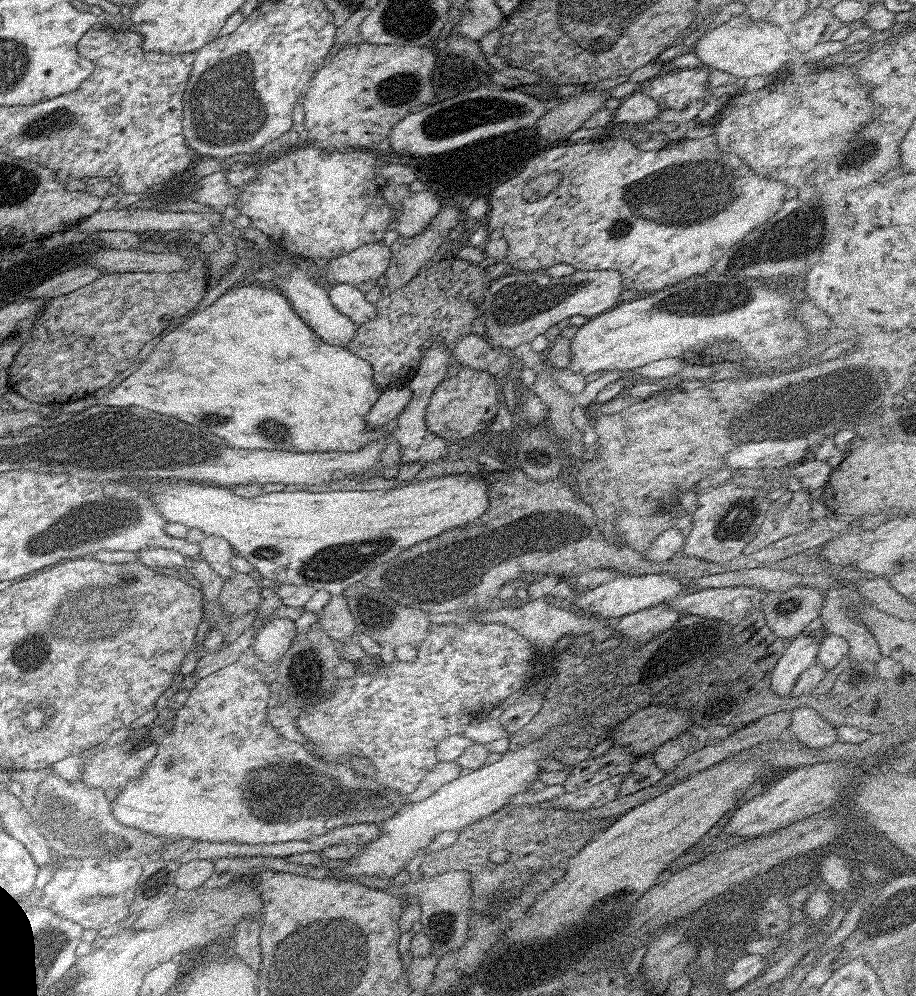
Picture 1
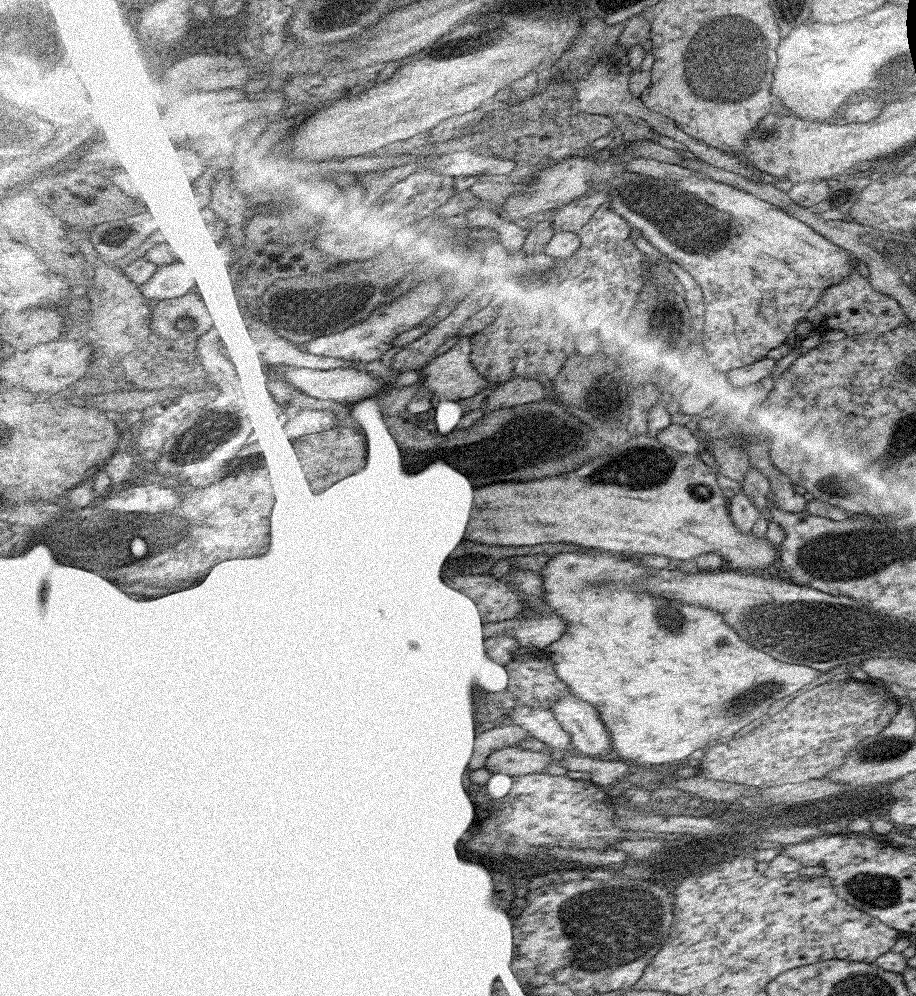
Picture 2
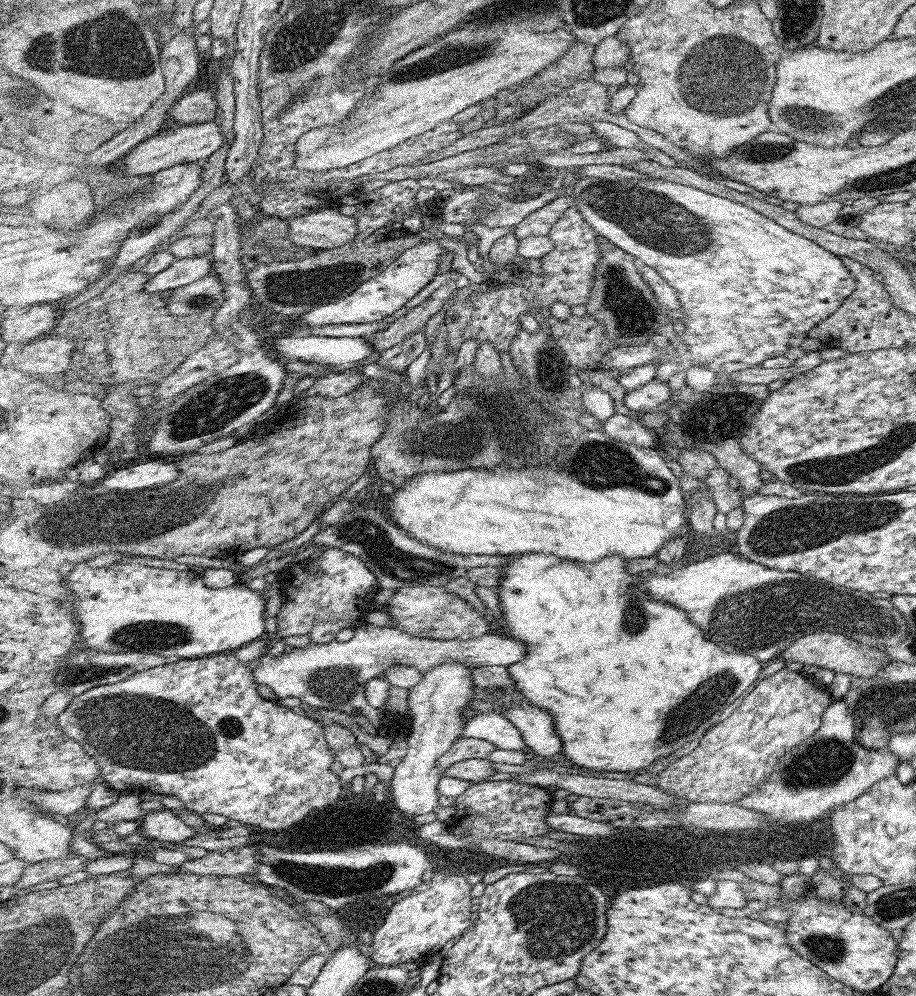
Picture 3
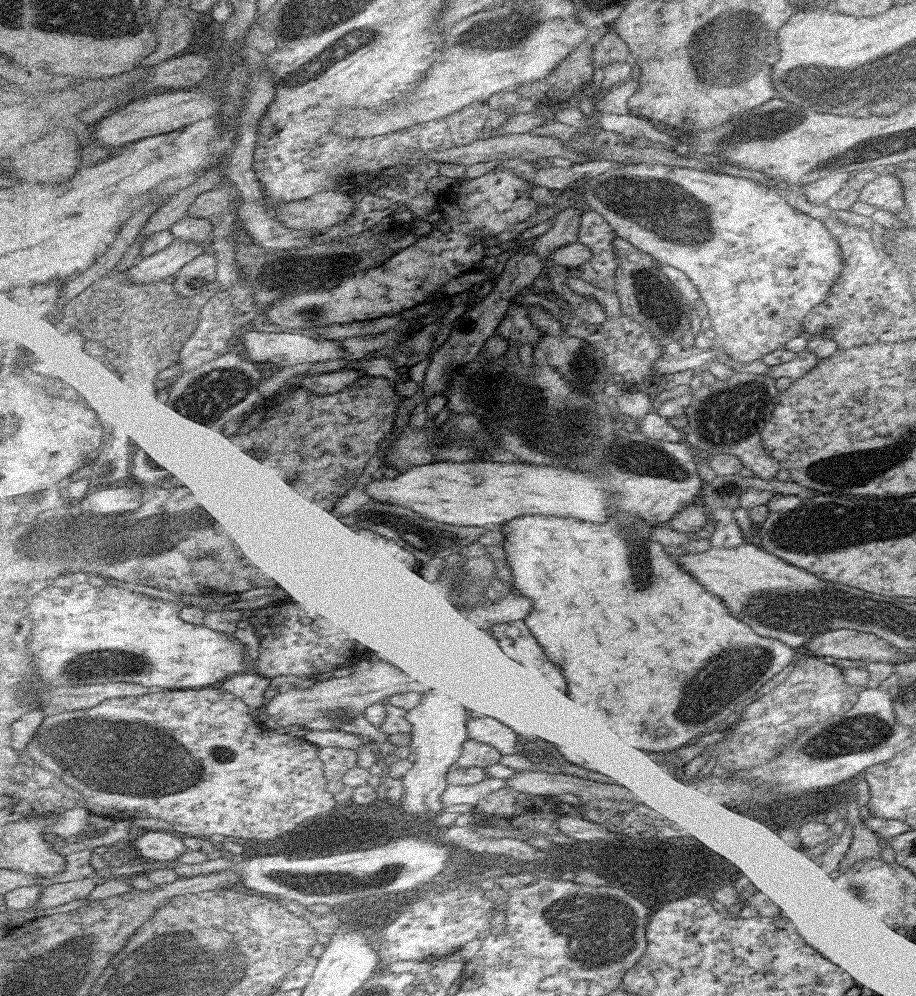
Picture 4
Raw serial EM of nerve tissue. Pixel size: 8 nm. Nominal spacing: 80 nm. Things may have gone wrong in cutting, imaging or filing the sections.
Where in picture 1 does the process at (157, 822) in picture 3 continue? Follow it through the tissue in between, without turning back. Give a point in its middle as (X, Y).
(635, 108)

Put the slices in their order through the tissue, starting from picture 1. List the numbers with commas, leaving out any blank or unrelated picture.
1, 2, 3, 4

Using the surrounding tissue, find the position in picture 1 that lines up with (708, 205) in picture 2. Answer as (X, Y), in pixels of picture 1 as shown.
(299, 818)

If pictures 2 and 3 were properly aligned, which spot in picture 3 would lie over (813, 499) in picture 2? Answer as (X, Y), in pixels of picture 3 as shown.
(775, 483)

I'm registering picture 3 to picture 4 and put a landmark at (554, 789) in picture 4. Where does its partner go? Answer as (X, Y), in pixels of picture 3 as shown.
(542, 783)

